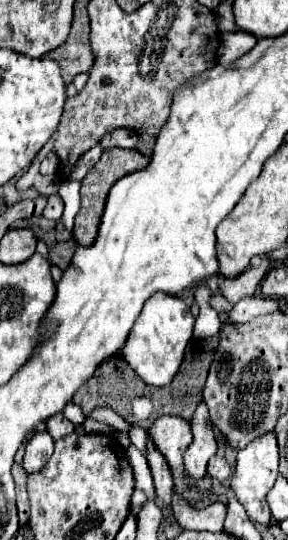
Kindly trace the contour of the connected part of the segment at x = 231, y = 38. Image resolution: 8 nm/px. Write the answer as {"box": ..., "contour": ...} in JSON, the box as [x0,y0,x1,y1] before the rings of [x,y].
{"box":[218,31,256,63],"contour":[[[234,31],[234,33],[224,33],[222,43],[218,47],[218,63],[232,63],[244,53],[248,53],[256,45],[256,37],[246,33],[246,31]]]}

